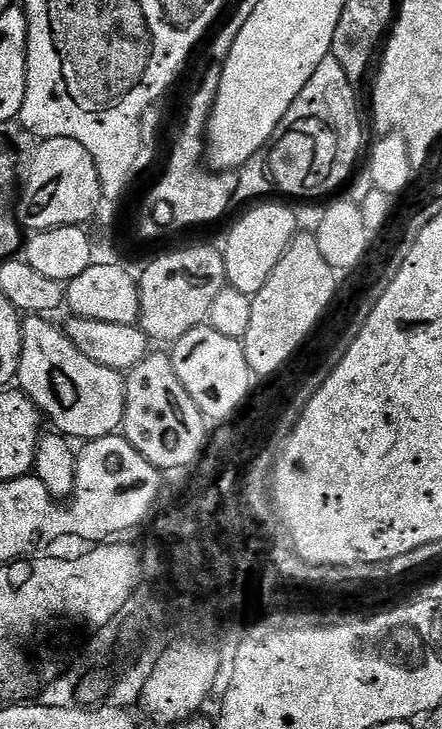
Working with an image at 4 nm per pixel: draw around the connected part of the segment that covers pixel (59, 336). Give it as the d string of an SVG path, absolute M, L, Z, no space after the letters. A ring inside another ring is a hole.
M29 315L21 323L22 350L19 354L17 385L36 404L41 413L57 427L61 435L69 439L80 439L80 442L97 440L100 437L113 435L122 425L125 414L125 388L121 373L109 367L91 362L72 342L67 333L50 324L41 315Z

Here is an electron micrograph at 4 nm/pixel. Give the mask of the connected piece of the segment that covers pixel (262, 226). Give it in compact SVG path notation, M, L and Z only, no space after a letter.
M272 202L249 207L252 209L229 230L222 247L227 287L242 290L242 294L250 297L266 286L266 278L274 274L274 266L278 266L282 254L286 254L290 242L298 234L295 214L284 204L268 203Z

